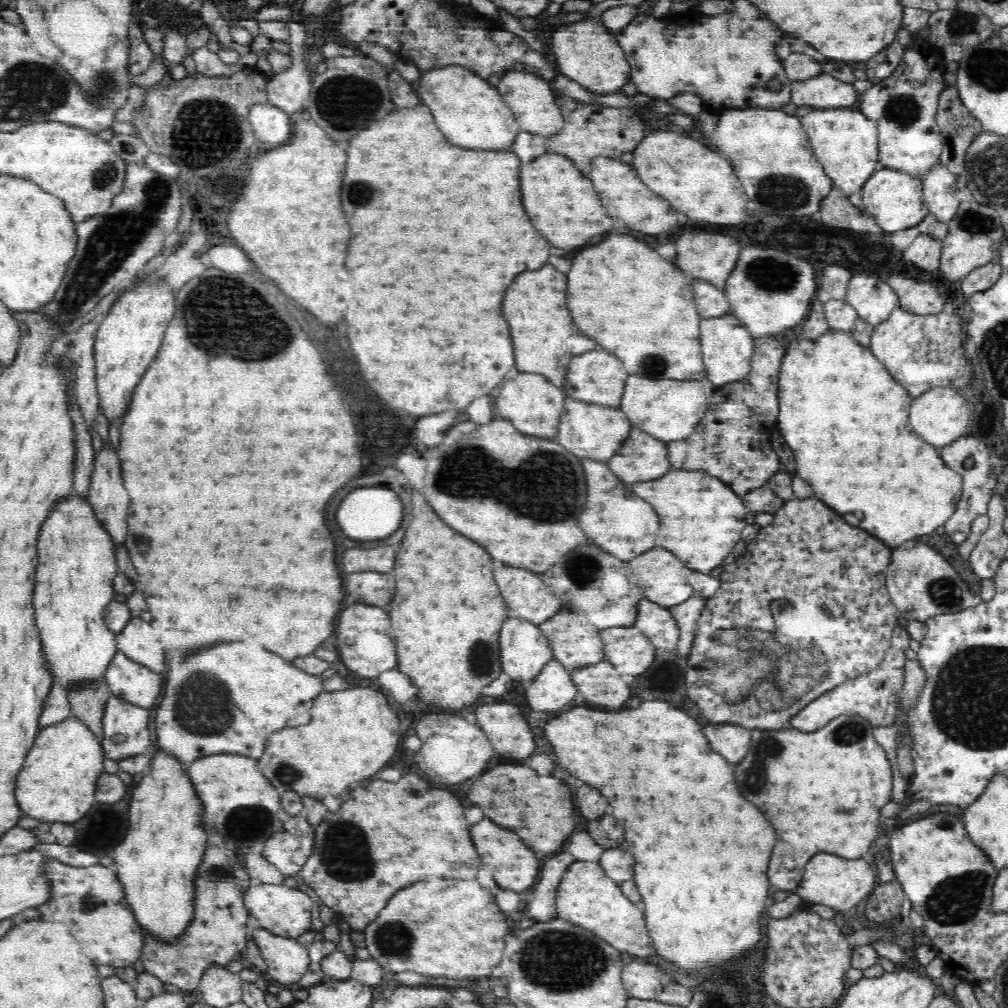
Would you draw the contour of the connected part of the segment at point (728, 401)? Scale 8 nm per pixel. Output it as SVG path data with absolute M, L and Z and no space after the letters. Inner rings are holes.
M774 336L754 340L750 372L744 380L721 385L695 431L683 442L666 443L666 460L673 469L704 471L727 484L739 497L751 489L766 485L780 470L780 458L774 453L769 436L777 415L778 368L783 342Z

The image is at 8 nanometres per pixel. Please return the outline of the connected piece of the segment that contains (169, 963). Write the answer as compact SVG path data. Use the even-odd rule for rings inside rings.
M205 822L204 830L206 852L203 852L196 871L193 919L182 932L178 944L161 944L145 939L140 956L145 972L159 978L163 984L174 984L180 991L190 993L200 986L198 982L210 964L227 966L232 960L241 961L252 926L243 899L245 890L252 884L240 851L227 849L224 840L217 837L216 830Z

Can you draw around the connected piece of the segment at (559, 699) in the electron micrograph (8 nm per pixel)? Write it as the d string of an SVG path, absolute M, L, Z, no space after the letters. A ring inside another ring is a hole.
M556 659L546 662L542 672L534 680L524 683L524 687L532 710L568 708L578 698L570 670Z

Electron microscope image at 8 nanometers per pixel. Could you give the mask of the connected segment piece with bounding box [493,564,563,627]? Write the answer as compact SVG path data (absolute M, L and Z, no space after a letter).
M500 564L493 575L509 617L523 619L538 627L562 608L563 603L537 573Z

